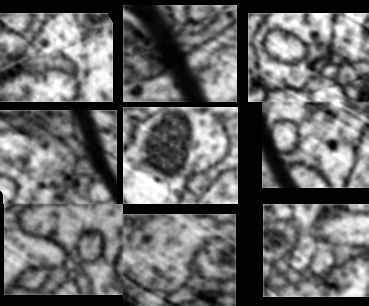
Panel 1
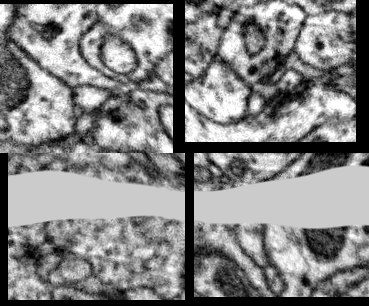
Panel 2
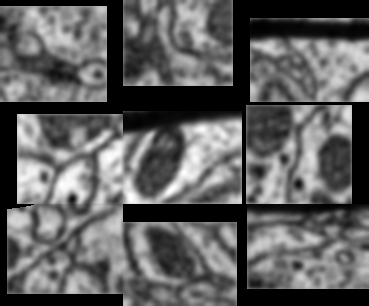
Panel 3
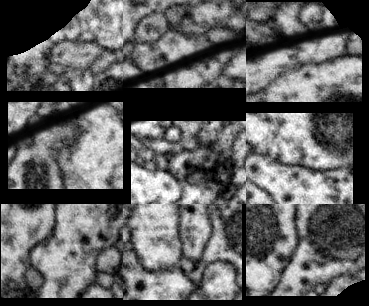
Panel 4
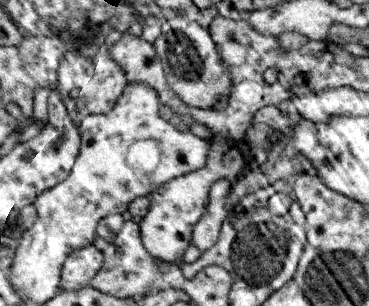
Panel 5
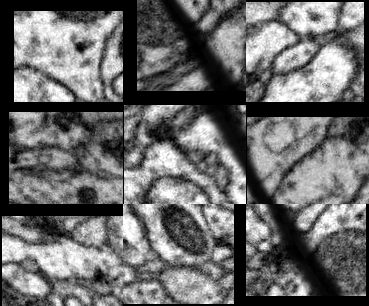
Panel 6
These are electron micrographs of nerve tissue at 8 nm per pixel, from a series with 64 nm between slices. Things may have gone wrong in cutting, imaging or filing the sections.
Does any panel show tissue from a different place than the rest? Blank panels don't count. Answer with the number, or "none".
none

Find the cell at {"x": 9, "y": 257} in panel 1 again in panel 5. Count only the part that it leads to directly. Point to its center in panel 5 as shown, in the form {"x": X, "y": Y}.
{"x": 166, "y": 233}

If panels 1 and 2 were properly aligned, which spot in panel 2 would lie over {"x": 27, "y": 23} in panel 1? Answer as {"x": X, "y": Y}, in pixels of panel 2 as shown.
{"x": 349, "y": 49}

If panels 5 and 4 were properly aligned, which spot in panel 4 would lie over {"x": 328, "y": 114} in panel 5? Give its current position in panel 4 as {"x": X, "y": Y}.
{"x": 265, "y": 81}

